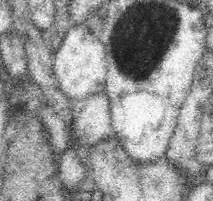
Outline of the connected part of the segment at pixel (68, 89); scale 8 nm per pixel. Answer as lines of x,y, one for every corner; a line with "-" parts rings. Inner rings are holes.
74,22
61,39
60,46
53,51
53,67
60,89
74,100
105,89
107,77
105,46
98,34
92,33
82,22

